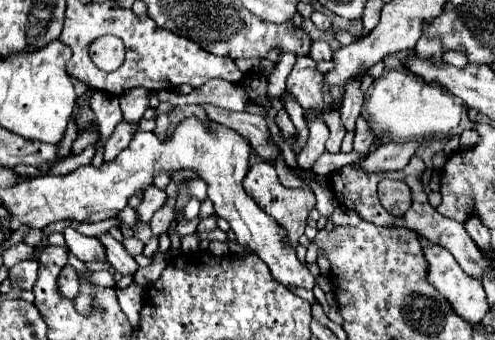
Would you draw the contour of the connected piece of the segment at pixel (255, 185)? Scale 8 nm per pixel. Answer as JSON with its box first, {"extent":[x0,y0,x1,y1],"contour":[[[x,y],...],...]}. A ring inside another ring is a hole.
{"extent":[244,162,316,248],"contour":[[[258,162],[250,168],[250,174],[246,174],[244,178],[244,190],[254,198],[254,202],[268,214],[272,216],[286,232],[288,232],[288,244],[292,248],[298,246],[298,240],[300,236],[304,234],[304,228],[306,228],[306,220],[308,220],[308,212],[314,208],[316,204],[316,198],[310,190],[302,190],[302,188],[286,188],[280,184],[278,180],[278,174],[276,174],[276,168],[274,164],[270,162]]]}

